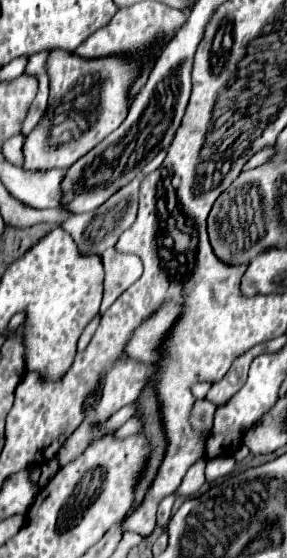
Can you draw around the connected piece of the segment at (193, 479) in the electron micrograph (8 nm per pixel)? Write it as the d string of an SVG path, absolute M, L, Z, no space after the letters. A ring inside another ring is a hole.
M198 460L196 464L192 466L186 472L182 483L178 487L177 491L168 496L164 500L164 514L166 514L166 522L170 520L170 510L172 510L172 504L176 498L190 498L192 495L197 493L201 486L205 483L205 466L206 460Z

